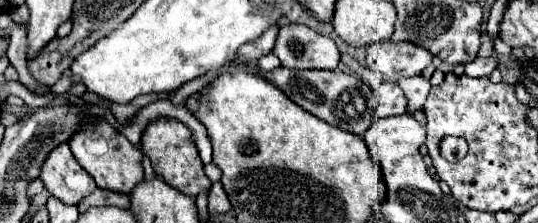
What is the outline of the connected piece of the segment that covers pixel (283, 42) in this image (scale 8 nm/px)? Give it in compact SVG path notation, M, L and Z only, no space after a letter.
M290 24L286 28L280 28L274 54L286 68L336 70L340 62L340 52L334 40L302 24Z

